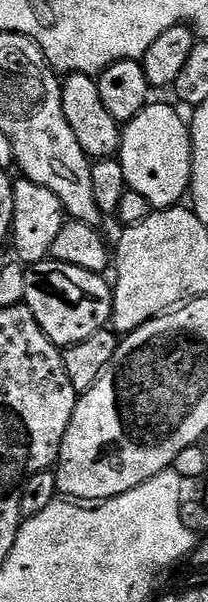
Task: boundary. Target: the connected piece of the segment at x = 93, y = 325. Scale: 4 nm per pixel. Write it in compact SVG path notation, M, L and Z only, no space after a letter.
M50 257L40 263L33 263L27 267L25 273L25 297L23 302L37 317L37 325L60 347L66 349L75 343L85 341L85 337L93 337L93 333L104 330L111 321L111 296L113 287L106 283L103 275L94 275L85 269L77 269L77 265L65 265Z

